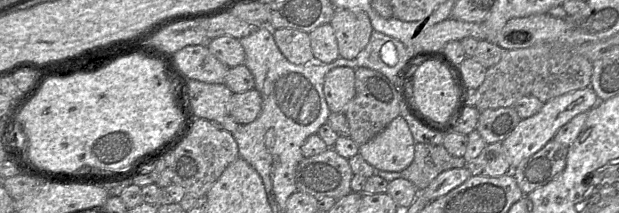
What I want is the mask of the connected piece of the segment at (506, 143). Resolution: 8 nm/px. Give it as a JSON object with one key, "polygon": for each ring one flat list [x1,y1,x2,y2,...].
{"polygon":[[589,86,582,89,556,96,545,102,539,112,528,118,522,119,511,134,502,141,509,163,512,169,523,160,529,158,549,141,557,131,578,114,589,112,599,102,595,91]]}

